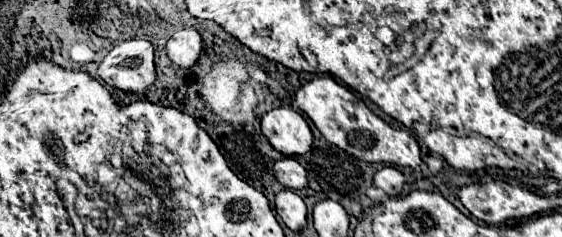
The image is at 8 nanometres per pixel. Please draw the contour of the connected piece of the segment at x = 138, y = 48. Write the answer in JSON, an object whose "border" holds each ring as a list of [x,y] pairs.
{"border":[[[142,38],[118,42],[102,60],[98,76],[118,90],[144,92],[156,78],[152,42]]]}

